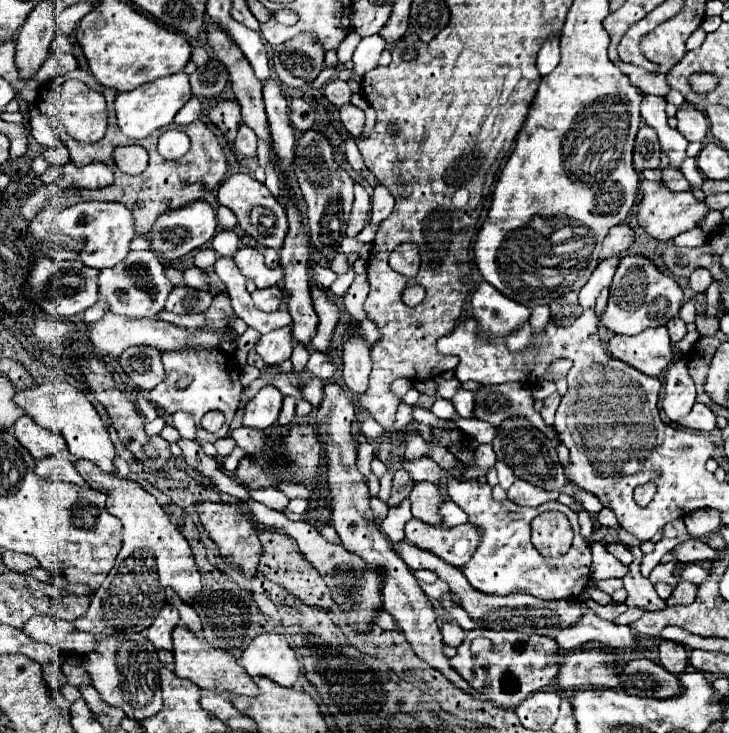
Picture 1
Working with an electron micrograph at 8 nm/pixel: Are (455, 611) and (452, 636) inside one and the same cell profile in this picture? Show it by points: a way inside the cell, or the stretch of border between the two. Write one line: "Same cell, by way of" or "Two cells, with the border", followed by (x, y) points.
Two cells, with the border (452, 620), (457, 622), (457, 624), (459, 624), (461, 628), (464, 628), (466, 631), (469, 632)

